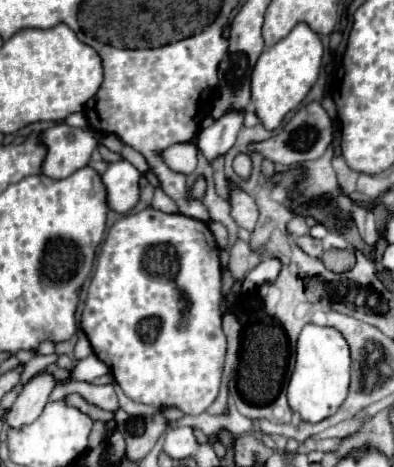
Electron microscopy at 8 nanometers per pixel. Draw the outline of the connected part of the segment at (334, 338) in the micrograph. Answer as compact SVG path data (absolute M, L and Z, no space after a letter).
M307 324L297 340L295 368L287 388L291 410L297 412L305 422L317 422L333 416L347 398L349 380L351 380L351 356L349 344L343 338L343 334L335 328Z

